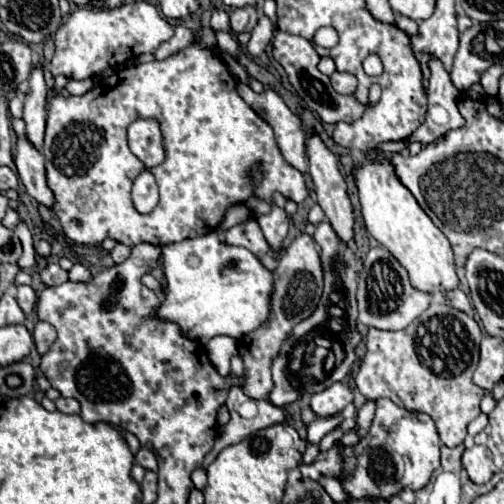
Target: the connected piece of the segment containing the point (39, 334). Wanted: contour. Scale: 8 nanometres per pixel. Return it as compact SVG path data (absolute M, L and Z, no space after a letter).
M38 322L32 336L34 336L34 342L36 342L38 354L44 356L48 352L48 348L52 346L52 342L56 340L56 330L48 322Z

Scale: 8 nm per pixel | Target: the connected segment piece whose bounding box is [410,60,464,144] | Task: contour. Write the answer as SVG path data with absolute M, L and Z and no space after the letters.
M430 60L430 72L432 76L428 88L428 114L418 130L410 136L410 142L418 140L422 144L432 144L448 130L464 126L464 118L456 106L460 90L454 88L440 60Z

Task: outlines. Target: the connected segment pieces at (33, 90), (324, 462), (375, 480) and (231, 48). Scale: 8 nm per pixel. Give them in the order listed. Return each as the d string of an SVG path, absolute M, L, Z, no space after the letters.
M34 66L30 74L30 88L24 100L24 116L26 136L28 140L40 148L44 142L44 124L46 124L46 82L42 66Z
M334 444L330 450L320 452L318 458L316 458L316 462L312 462L312 466L300 464L298 468L300 468L302 476L314 478L314 480L318 480L320 476L336 478L336 474L340 474L340 446Z
M378 398L376 400L376 416L374 416L374 422L372 422L368 434L362 436L354 448L344 448L342 458L344 458L344 470L348 474L346 480L342 480L342 486L352 498L368 498L368 496L390 498L402 486L420 490L428 484L432 472L440 466L440 438L438 438L434 422L428 414L410 412L406 408L396 406L388 398Z
M216 32L216 40L218 40L218 48L222 48L226 54L230 54L234 60L238 60L240 50L238 50L238 42L234 40L234 36L230 36L226 32Z

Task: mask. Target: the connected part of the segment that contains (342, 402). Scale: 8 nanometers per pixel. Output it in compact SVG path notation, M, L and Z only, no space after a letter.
M336 382L330 388L326 388L326 390L318 392L318 394L312 394L310 408L314 410L316 416L328 418L328 416L338 414L350 402L352 402L350 388L344 386L344 384L340 384L340 382Z

